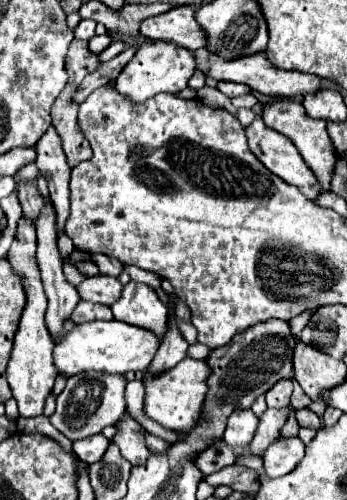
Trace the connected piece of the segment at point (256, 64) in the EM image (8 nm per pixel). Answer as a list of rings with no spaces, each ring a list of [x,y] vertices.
[[[263,52],[255,54],[255,56],[243,56],[239,60],[221,60],[219,56],[211,56],[211,70],[209,76],[213,76],[215,80],[225,80],[225,82],[241,82],[251,86],[253,92],[265,94],[265,96],[273,96],[273,98],[295,98],[295,96],[307,96],[307,94],[315,94],[321,90],[321,82],[323,78],[315,76],[315,74],[305,74],[299,70],[281,70],[277,66],[273,66]]]

